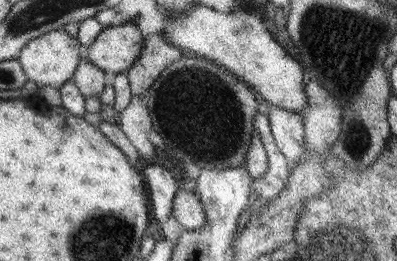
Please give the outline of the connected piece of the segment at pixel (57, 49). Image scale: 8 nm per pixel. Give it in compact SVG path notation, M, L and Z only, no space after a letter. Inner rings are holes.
M60 29L30 40L20 51L17 60L22 64L28 81L32 80L39 86L53 86L59 89L66 81L71 81L82 55L82 44L77 36L72 36L64 29Z

